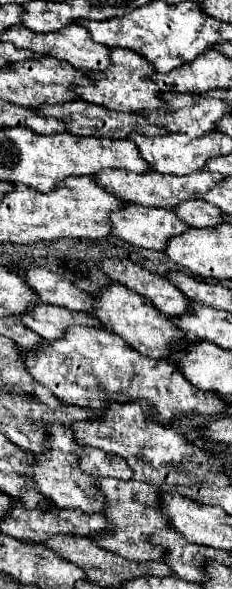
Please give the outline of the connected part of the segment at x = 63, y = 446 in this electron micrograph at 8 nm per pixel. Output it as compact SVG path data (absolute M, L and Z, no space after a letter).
M55 424L51 430L51 450L47 454L37 454L37 462L31 468L33 480L37 482L41 494L45 494L51 502L61 508L81 510L85 514L97 514L105 510L105 498L97 490L97 482L101 478L117 478L117 480L131 480L133 470L123 462L117 454L105 454L97 448L85 448L75 442L71 428Z

